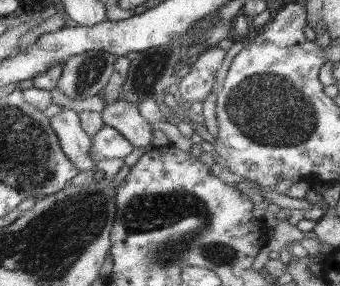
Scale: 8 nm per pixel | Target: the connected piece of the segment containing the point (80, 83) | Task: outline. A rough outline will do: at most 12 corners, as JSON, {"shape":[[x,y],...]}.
{"shape":[[90,49],[62,64],[57,90],[73,100],[99,95],[115,54]]}

